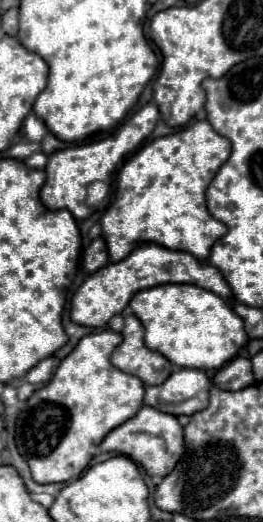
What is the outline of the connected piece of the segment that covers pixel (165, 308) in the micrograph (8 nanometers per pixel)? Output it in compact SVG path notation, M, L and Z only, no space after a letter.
M157 285L133 295L129 307L145 327L145 345L177 367L219 369L247 343L243 319L233 313L225 299L197 285Z

